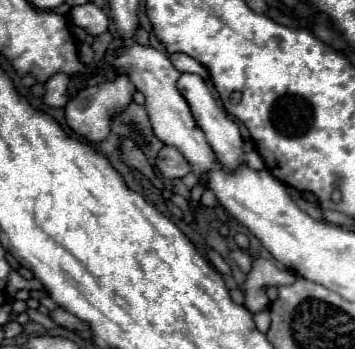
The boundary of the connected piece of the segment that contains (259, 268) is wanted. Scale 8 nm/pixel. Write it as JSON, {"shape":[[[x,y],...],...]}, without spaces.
{"shape":[[[255,259],[253,269],[245,277],[245,307],[251,313],[261,313],[269,309],[269,297],[265,289],[271,283],[293,283],[301,279],[289,269],[279,269],[273,261],[269,259]]]}

